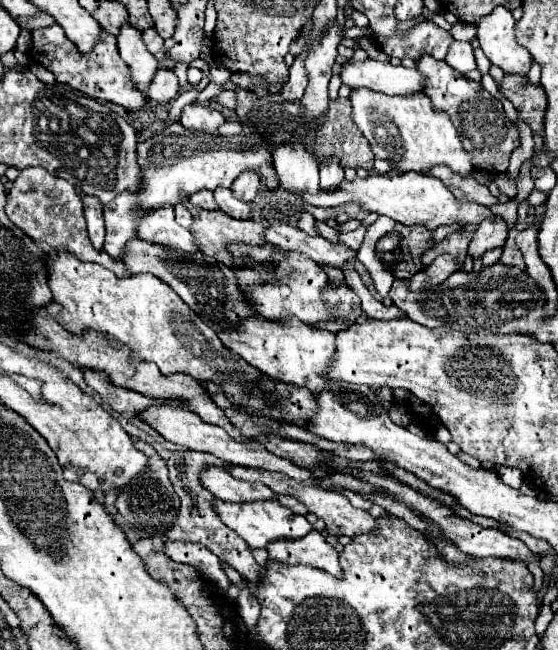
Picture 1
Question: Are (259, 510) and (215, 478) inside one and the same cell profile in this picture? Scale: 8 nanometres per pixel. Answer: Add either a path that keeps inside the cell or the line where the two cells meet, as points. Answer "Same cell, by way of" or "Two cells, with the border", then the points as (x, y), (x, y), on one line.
Two cells, with the border (215, 499), (221, 499), (222, 501), (238, 503), (277, 500)

